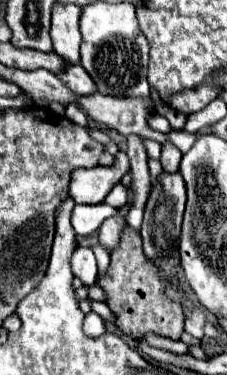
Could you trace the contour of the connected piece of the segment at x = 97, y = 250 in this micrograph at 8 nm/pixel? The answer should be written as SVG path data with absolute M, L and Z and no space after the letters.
M94 245L92 251L94 251L96 259L98 259L98 269L100 271L106 271L106 267L110 263L110 251L106 247L102 247L102 245Z

